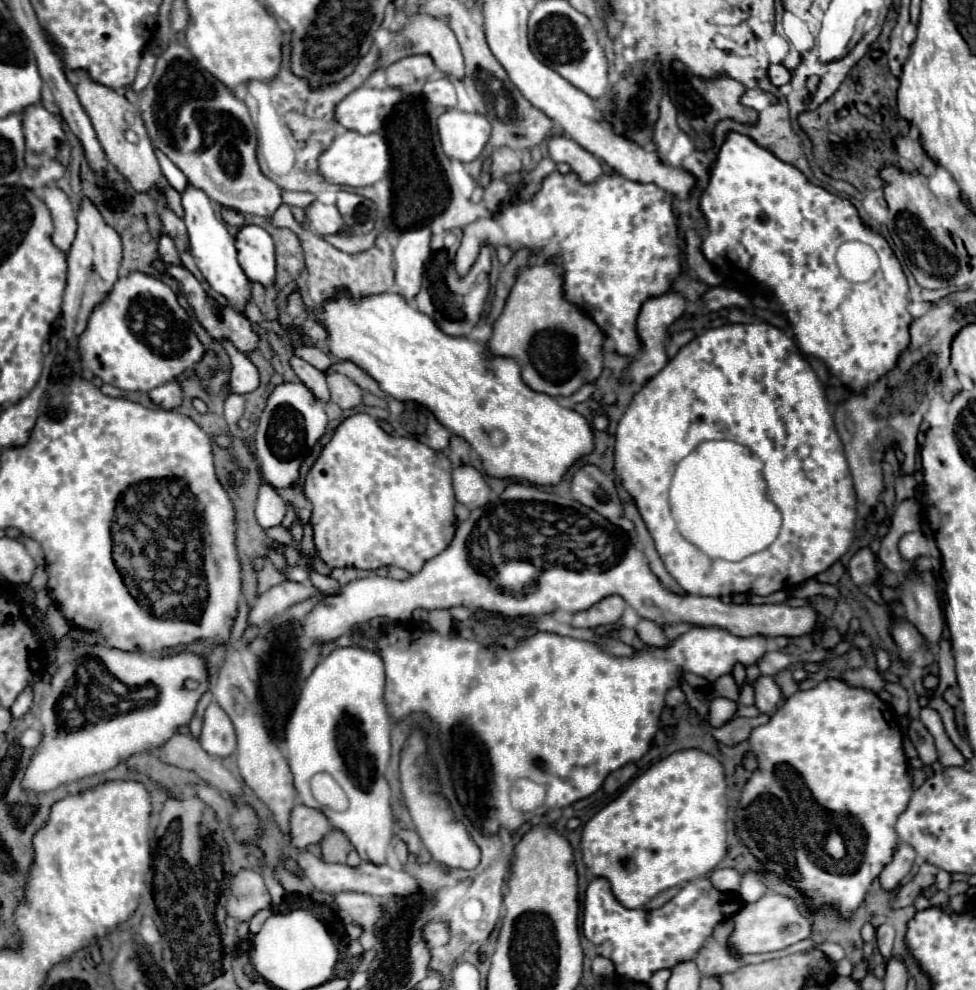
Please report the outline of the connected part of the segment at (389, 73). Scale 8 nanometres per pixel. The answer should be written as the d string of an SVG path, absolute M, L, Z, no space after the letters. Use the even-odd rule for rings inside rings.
M408 56L386 68L386 82L394 88L412 86L418 80L426 80L434 72L436 66L430 60L430 56Z

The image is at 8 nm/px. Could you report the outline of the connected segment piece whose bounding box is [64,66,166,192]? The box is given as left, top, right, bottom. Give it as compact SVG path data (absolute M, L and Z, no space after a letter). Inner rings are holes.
M64 66L64 74L66 74L66 80L72 84L74 92L78 94L78 100L84 106L86 114L90 116L96 136L106 152L106 158L130 180L132 188L136 192L146 192L154 184L166 184L166 178L160 172L154 148L152 148L146 128L142 124L142 118L138 116L138 108L134 104L130 104L130 112L128 112L128 100L120 92L92 80L88 70L70 70ZM126 130L136 132L136 142L130 142L126 138Z

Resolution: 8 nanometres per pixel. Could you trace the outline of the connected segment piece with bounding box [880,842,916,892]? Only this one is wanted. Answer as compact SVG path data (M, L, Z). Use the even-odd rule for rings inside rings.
M898 842L896 850L894 850L894 856L892 856L892 862L884 866L884 870L880 872L880 884L884 890L892 892L900 886L900 880L910 872L912 864L914 864L914 858L916 858L916 852L910 844L906 842Z

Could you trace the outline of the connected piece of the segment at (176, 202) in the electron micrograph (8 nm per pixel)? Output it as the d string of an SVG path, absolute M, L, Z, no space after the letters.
M166 184L166 196L170 196L170 208L174 210L174 214L176 214L178 218L184 218L184 208L182 208L182 204L180 204L180 194L174 192L168 184Z

